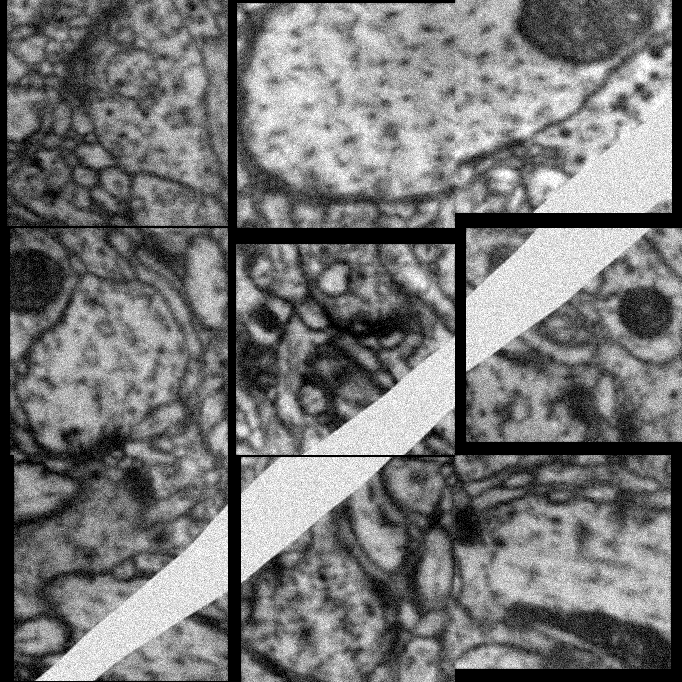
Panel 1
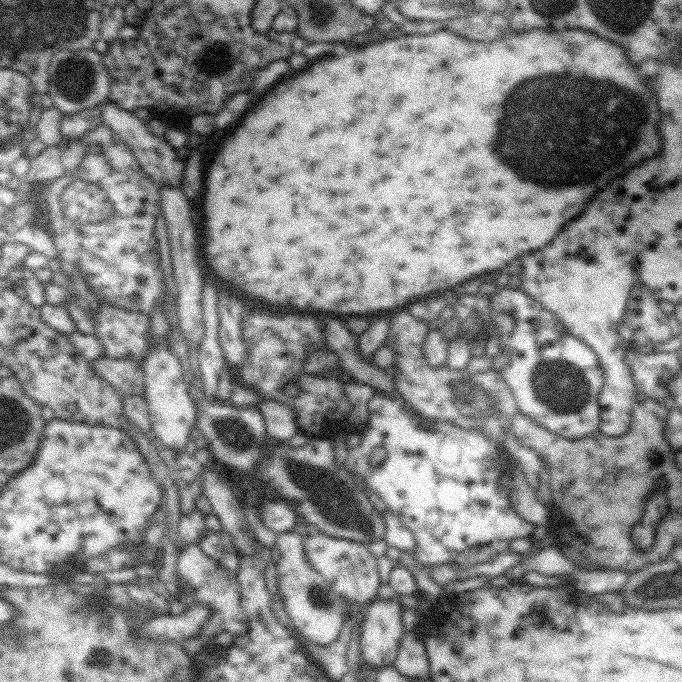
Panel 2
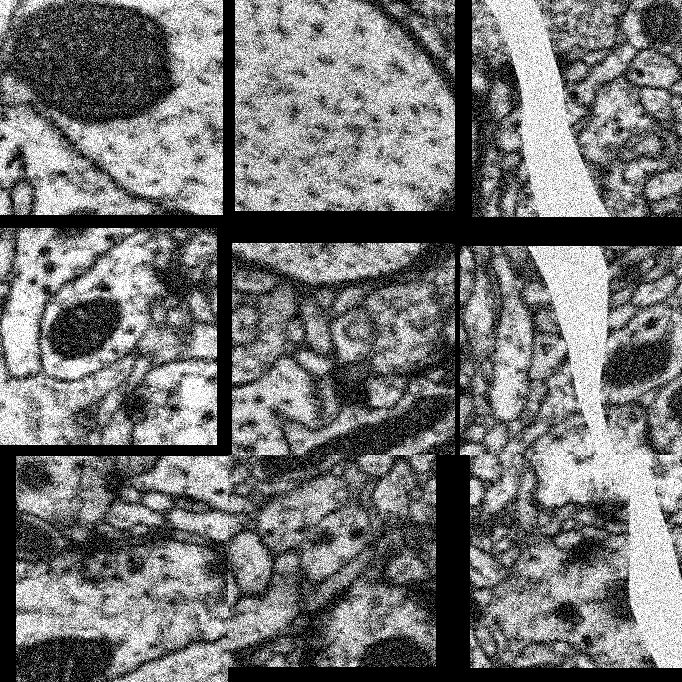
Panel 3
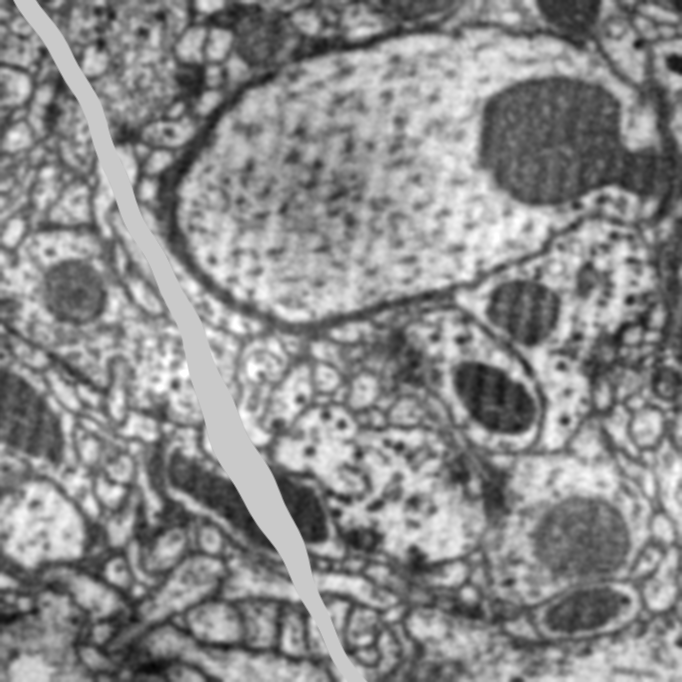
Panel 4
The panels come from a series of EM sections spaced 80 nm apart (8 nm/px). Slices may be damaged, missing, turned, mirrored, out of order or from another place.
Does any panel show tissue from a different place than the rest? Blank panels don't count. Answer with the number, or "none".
none

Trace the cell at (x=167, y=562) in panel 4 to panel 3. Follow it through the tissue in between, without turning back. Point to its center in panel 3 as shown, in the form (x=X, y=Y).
(x=375, y=460)

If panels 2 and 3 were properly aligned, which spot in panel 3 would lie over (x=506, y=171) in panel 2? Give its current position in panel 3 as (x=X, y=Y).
(x=167, y=106)

